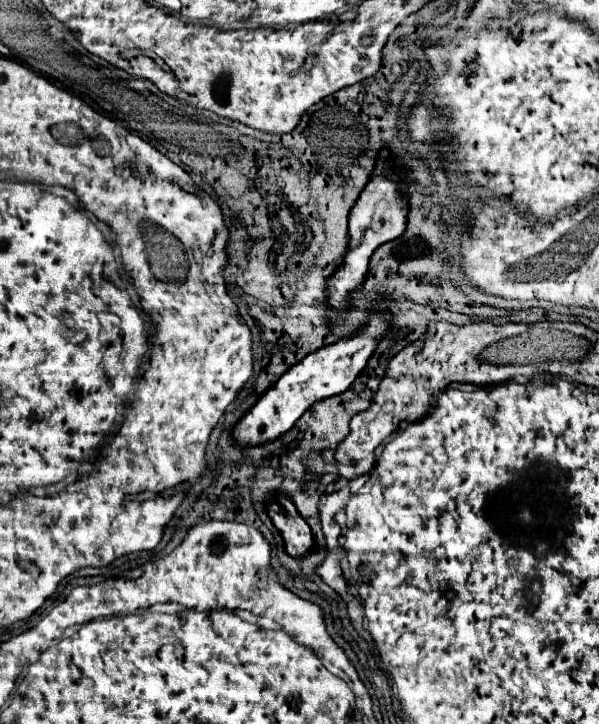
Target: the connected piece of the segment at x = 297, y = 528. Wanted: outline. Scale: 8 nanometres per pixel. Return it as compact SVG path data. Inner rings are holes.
M275 498L267 502L269 518L285 540L285 550L293 558L303 558L315 550L315 540L309 524L299 516L295 504L289 498Z

